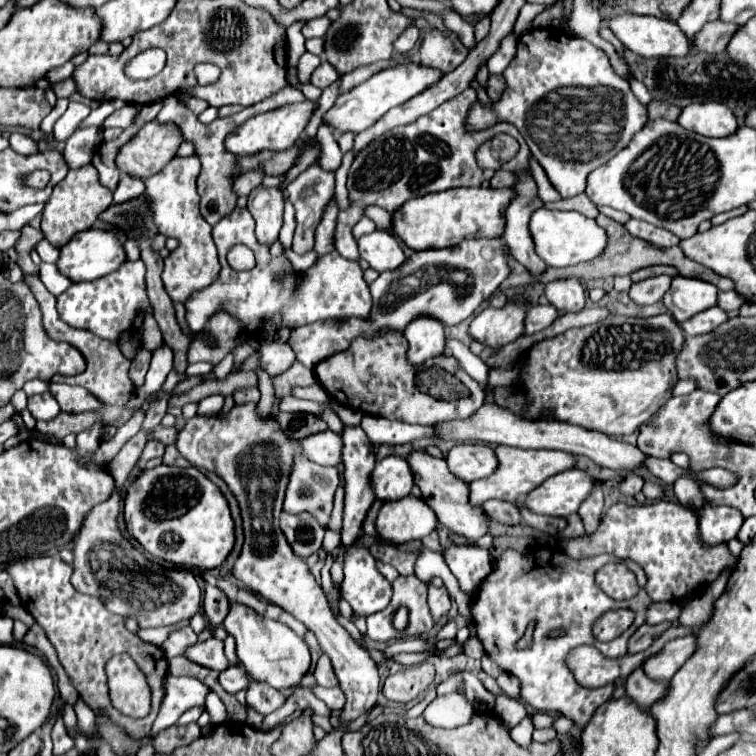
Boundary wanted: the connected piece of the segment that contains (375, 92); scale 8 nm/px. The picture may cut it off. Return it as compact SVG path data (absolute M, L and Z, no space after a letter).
M410 63L410 65L398 65L398 67L384 69L384 71L376 73L374 77L370 77L368 81L364 81L364 83L356 85L354 89L350 89L348 93L340 93L336 103L324 113L322 121L328 123L330 127L334 127L336 133L364 131L370 125L374 125L388 109L406 103L408 99L412 99L414 95L422 93L426 87L436 83L440 77L442 75L436 73L436 69L422 67L420 63Z

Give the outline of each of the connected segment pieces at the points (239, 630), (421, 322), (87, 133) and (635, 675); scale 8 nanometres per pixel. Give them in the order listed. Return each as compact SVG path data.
M230 603L230 611L224 619L224 629L236 641L236 653L246 673L256 681L266 681L276 689L294 687L310 667L310 651L302 637L298 637L288 625L262 617L254 609L242 603Z
M416 317L404 329L408 339L408 359L412 363L422 363L430 357L444 355L444 325L434 317Z
M88 127L88 129L74 131L64 147L66 165L70 169L88 165L92 161L92 153L96 153L98 147L100 147L100 127Z
M636 669L630 673L630 677L626 679L626 695L638 703L640 707L648 709L648 705L654 705L660 697L664 697L666 693L666 683L660 681L652 681L650 677L646 677L644 669Z

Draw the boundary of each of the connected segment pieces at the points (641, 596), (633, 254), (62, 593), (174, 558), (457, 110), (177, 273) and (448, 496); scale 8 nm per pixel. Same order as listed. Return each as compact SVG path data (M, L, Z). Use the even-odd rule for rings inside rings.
M532 545L526 553L506 549L500 555L500 559L496 559L492 573L482 579L478 593L472 601L472 621L476 627L476 637L484 645L486 655L502 671L512 673L520 681L520 701L530 705L534 711L558 711L560 715L568 717L576 729L582 729L592 719L594 711L612 697L614 683L608 683L598 689L578 685L572 671L566 667L568 651L578 645L594 645L602 655L610 659L624 657L628 651L630 635L642 623L646 623L646 611L652 605L652 599L644 589L646 573L638 563L632 563L632 571L636 573L640 587L636 599L614 601L598 589L598 585L594 583L594 573L610 561L616 561L616 557L596 555L596 557L572 559L570 555L562 553L558 545L554 547ZM616 609L632 609L636 613L632 627L608 643L594 639L592 627L596 619L600 619L606 611ZM532 619L538 621L532 633L532 643L526 649L518 649L514 643L522 639ZM552 629L564 629L566 635L558 639L548 639L546 633Z
M602 213L596 217L596 223L598 223L600 227L604 227L606 233L608 233L608 247L606 247L606 251L604 251L598 259L592 259L592 261L582 263L582 265L566 267L566 269L552 269L552 267L548 267L540 277L532 277L532 273L528 273L528 269L524 269L524 265L520 265L518 261L512 261L512 273L510 273L510 277L500 285L500 291L514 289L514 287L526 287L526 285L532 285L532 283L544 283L544 285L546 285L546 283L550 283L550 281L556 281L556 279L570 279L570 277L582 281L582 279L606 279L606 277L630 275L630 273L634 273L634 271L638 271L638 269L642 269L642 267L652 267L652 265L672 265L672 267L678 269L680 275L684 275L684 277L698 277L698 279L702 279L702 281L708 281L708 283L716 285L720 291L730 291L730 289L734 289L732 281L728 281L726 277L718 277L716 273L712 273L712 269L702 267L700 263L690 261L690 259L680 251L680 247L662 249L662 247L656 247L656 245L652 245L652 243L648 243L648 241L644 241L644 239L632 237L632 235L626 231L626 227L622 227L620 223L612 221L610 217L606 217L606 215L602 215Z
M48 555L24 557L22 560L14 561L14 565L8 567L8 573L14 579L18 595L24 601L24 607L36 617L38 625L44 629L46 637L58 651L58 659L60 659L62 667L66 669L74 689L80 693L80 697L96 713L106 713L116 725L120 725L130 737L138 739L142 745L150 743L148 731L150 731L152 721L158 715L160 701L164 697L162 681L164 681L164 675L168 669L160 647L144 643L134 633L130 633L124 627L124 617L110 613L98 597L84 595L84 593L76 591L70 583L72 567L68 563L64 563L60 557ZM118 653L128 653L136 661L136 665L140 665L144 677L148 679L148 685L152 689L152 707L150 707L148 717L144 717L144 719L124 717L110 703L104 665L110 657L114 657Z
M158 465L154 469L142 471L136 481L128 487L126 499L124 499L124 519L128 525L128 531L134 539L140 541L140 545L146 549L146 553L154 561L170 561L170 563L186 563L194 567L214 569L222 565L222 561L228 557L228 553L234 547L234 519L228 507L226 497L218 489L216 483L212 483L198 467L168 467Z
M466 89L458 97L436 107L432 113L418 117L414 123L384 133L384 137L372 141L354 157L346 185L350 205L348 209L340 211L338 229L336 229L336 251L342 257L354 261L358 261L360 257L356 249L356 239L352 237L352 227L356 225L356 221L362 219L364 207L378 205L388 213L396 213L396 209L400 209L408 199L422 197L434 191L454 189L454 187L480 187L482 181L492 179L494 171L480 169L474 155L482 143L490 141L498 133L508 133L520 143L520 151L512 161L506 163L506 171L530 175L530 165L528 165L530 149L514 125L498 123L486 131L478 131L478 133L466 131L466 117L474 101L476 101L476 91Z
M196 155L192 157L174 157L160 173L150 177L146 183L144 197L150 201L150 213L158 225L158 231L166 237L178 239L178 249L174 249L164 259L162 281L172 301L184 303L194 291L208 287L220 271L216 245L212 241L212 227L204 221L198 209L198 193L196 193L196 177L200 173L200 161Z
M414 451L410 457L408 457L408 463L414 471L414 477L416 477L416 485L420 487L422 491L422 497L424 501L434 509L438 521L442 525L446 525L450 531L456 531L456 533L462 533L466 535L468 539L472 539L473 542L484 535L488 535L488 523L490 523L490 517L484 513L482 505L472 505L470 503L470 489L468 489L468 483L466 481L460 481L458 477L454 477L446 465L444 459L434 459L430 457L426 451Z

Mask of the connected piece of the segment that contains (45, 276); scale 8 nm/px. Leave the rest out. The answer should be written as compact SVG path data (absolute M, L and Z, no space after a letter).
M40 263L40 281L56 297L72 285L72 281L68 277L62 277L62 273L58 271L56 265L46 265L46 263Z

